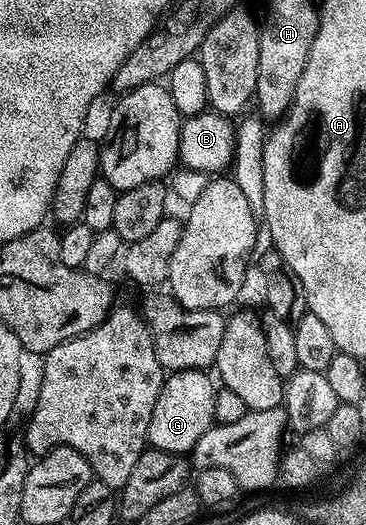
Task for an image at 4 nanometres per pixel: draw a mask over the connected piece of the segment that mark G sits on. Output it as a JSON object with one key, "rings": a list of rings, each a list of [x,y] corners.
{"rings":[[[175,371],[163,378],[160,397],[156,397],[152,421],[148,425],[148,443],[153,450],[186,455],[194,450],[196,441],[200,441],[200,437],[214,426],[216,383],[208,376],[206,371]]]}

